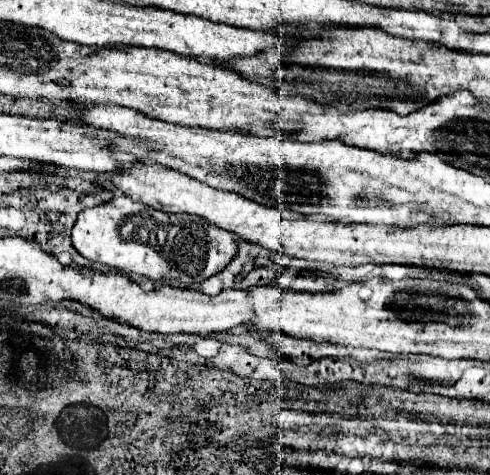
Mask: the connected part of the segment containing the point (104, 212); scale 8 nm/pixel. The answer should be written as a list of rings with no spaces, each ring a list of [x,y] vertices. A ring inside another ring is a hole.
[[[125,194],[79,212],[71,238],[77,252],[87,260],[99,260],[109,268],[145,276],[153,282],[179,280],[185,286],[195,286],[221,272],[221,262],[231,262],[239,250],[239,238],[233,232],[227,232],[205,218],[159,212],[133,202]]]

